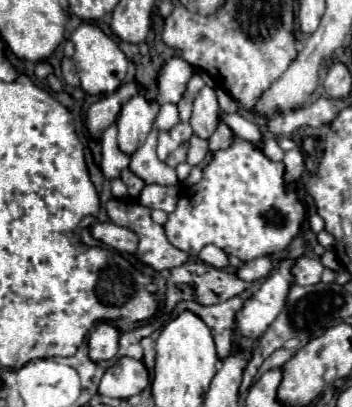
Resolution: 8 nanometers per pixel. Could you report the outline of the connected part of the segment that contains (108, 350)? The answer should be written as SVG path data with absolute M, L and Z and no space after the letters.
M100 322L88 338L90 360L102 362L114 358L119 350L119 336L120 332L114 326L110 326L108 322Z

